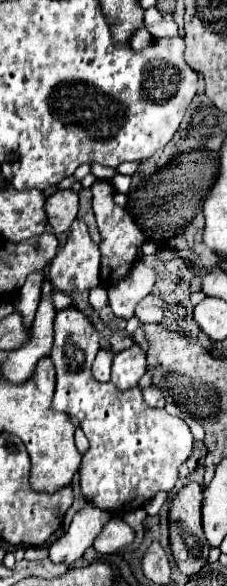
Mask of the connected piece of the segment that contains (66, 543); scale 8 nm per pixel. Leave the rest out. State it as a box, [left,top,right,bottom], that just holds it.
[50,503,110,565]

